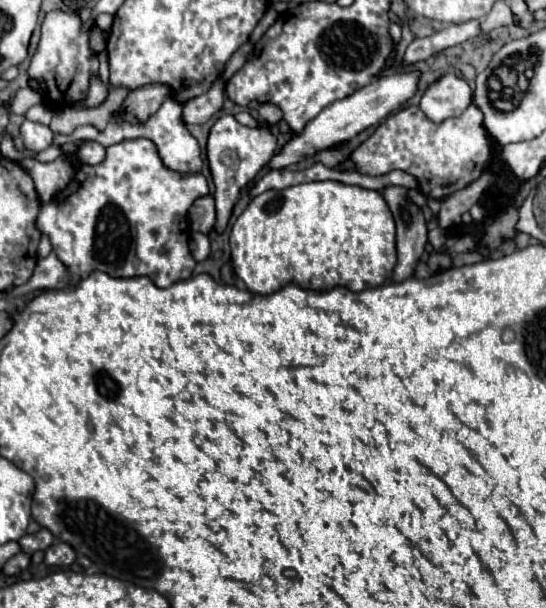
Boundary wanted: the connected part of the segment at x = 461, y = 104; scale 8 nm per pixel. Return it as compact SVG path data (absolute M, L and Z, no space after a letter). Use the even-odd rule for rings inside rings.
M445 74L425 90L419 108L433 122L443 122L447 118L461 116L471 100L473 92L463 78L455 74Z

